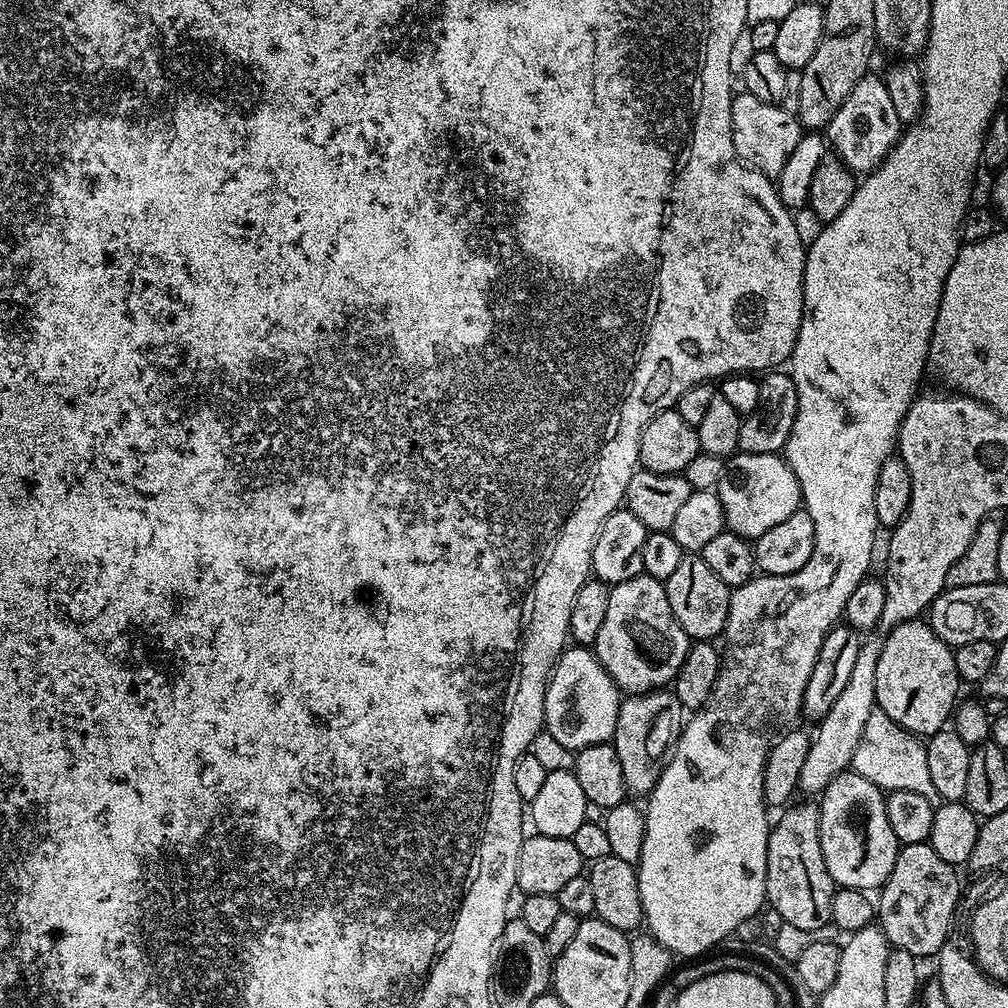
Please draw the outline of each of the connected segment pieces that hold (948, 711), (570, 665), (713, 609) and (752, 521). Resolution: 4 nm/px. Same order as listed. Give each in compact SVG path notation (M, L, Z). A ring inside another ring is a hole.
M920 618L902 622L883 637L883 642L876 675L876 708L914 736L927 738L934 735L949 723L958 704L956 695L962 689L960 675L954 666L953 649L934 634L931 624Z
M568 646L561 652L552 675L548 681L548 689L544 692L544 728L562 742L562 746L573 750L589 748L595 744L607 744L616 733L618 710L622 693L610 674L600 665L595 651L588 646Z
M686 554L674 574L663 581L666 598L670 602L670 610L674 610L674 618L678 618L678 626L688 635L689 641L697 640L715 641L726 626L726 618L730 614L730 598L733 589L729 588L710 566L698 554Z
M737 451L725 463L724 473L714 491L722 502L727 531L745 536L749 542L754 542L766 534L766 530L778 526L778 522L790 518L790 514L802 508L798 478L794 478L794 470L790 470L780 454L746 454Z

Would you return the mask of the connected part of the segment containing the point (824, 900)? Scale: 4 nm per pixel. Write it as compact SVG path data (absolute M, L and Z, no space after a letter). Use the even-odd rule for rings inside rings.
M804 802L808 804L793 803L787 809L788 813L781 818L780 821L771 825L768 834L768 853L766 854L766 900L771 908L778 910L778 914L782 914L784 923L790 926L798 926L799 929L808 931L811 934L820 934L824 927L832 924L832 893L834 885L832 883L832 875L830 870L826 870L826 858L822 858L822 842L820 841L820 805L816 802Z

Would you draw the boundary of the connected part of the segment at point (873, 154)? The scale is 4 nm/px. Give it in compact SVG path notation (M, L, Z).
M879 75L863 76L846 94L846 102L838 106L838 114L828 123L826 140L831 151L840 157L847 168L857 174L872 172L890 154L897 140L900 139L902 121L894 111L894 102L890 102L890 90L886 90Z

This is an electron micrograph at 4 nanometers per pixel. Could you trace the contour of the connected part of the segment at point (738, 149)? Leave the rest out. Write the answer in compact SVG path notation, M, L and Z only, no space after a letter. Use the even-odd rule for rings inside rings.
M748 92L733 97L731 128L736 156L772 180L780 176L790 150L794 150L802 135L802 125L795 113L788 112L779 105L762 102Z

